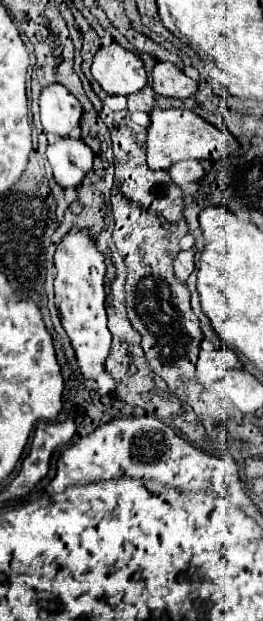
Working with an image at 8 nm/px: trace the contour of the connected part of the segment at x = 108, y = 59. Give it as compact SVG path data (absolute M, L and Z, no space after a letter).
M117 42L95 54L91 74L107 94L115 96L135 94L147 84L143 60Z

